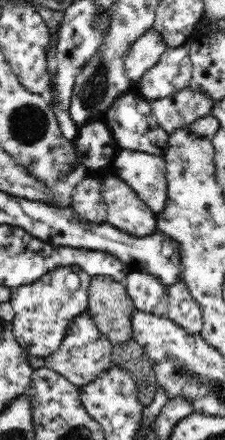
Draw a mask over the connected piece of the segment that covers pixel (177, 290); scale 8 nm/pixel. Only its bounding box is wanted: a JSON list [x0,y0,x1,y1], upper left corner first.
[166,281,203,333]

